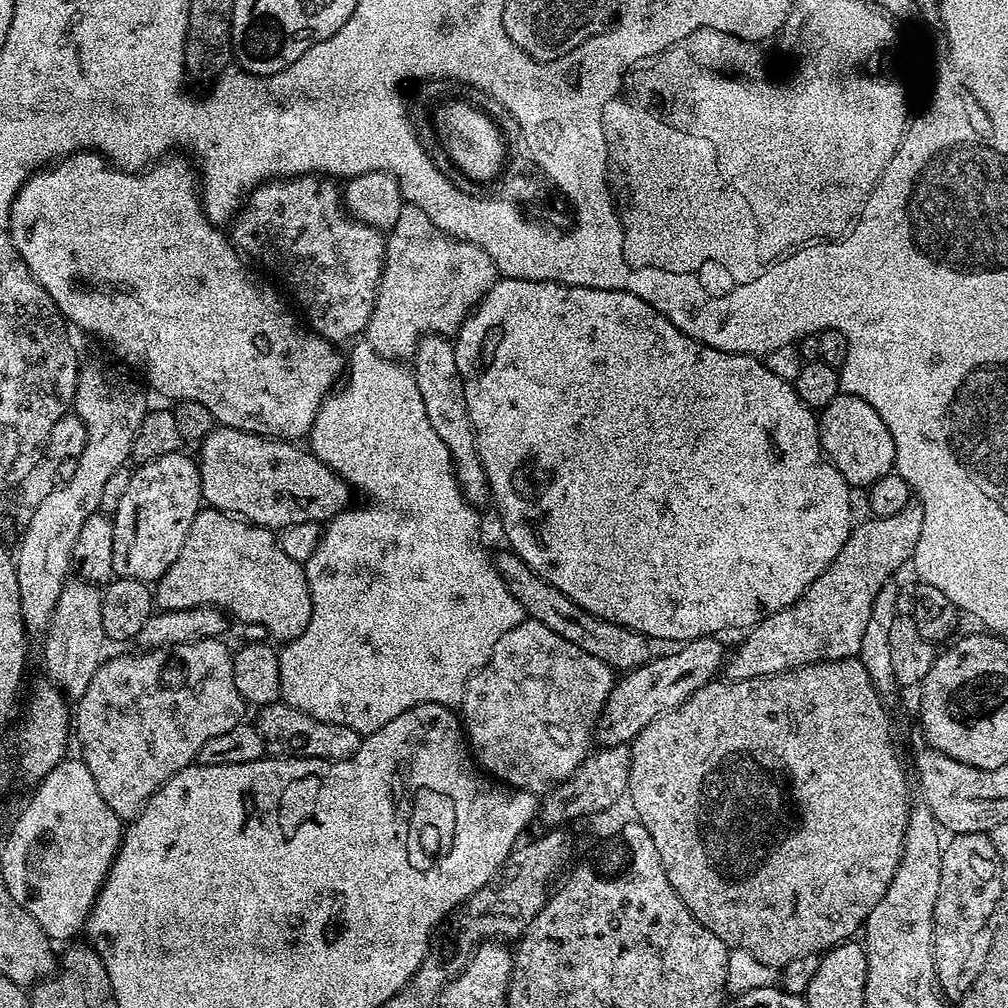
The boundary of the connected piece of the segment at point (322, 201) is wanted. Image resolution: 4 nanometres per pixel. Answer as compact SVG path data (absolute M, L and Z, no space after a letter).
M313 174L266 180L248 193L231 221L231 228L230 239L236 245L236 251L253 265L261 264L273 276L273 281L284 283L283 291L296 299L295 307L302 316L304 311L303 319L311 331L327 340L341 342L355 341L355 336L367 329L376 305L380 275L384 273L386 236L381 229L366 226L345 213L342 188L335 179Z

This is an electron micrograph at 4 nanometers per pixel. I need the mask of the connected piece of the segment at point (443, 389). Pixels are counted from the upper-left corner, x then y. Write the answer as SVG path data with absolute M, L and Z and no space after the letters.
M423 336L416 343L416 352L410 364L412 376L418 382L418 394L422 394L422 402L426 402L426 418L430 418L430 426L434 426L438 438L446 442L446 450L450 450L450 458L456 465L456 481L462 494L474 506L487 505L490 500L488 479L482 458L478 458L470 410L466 410L466 390L458 370L455 343L447 336Z

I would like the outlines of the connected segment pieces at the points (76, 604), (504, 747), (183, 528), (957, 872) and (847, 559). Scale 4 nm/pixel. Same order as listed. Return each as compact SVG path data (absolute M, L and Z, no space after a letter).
M79 578L69 579L62 594L58 594L58 606L54 606L48 633L42 637L47 679L72 702L80 700L82 694L86 694L86 686L90 686L90 678L94 678L105 655L106 637L102 630L100 594L101 589L95 584Z
M525 618L521 624L514 626L514 630L506 630L506 634L502 634L502 638L498 638L498 642L494 645L494 654L490 654L488 661L466 682L466 690L462 694L462 702L458 706L464 734L477 765L489 777L495 778L501 785L509 788L523 788L525 792L533 794L543 794L548 789L555 788L557 784L570 778L574 774L574 770L578 770L580 763L590 755L588 743L590 745L593 743L596 722L610 698L613 683L614 670L610 666L606 666L606 662L602 662L602 658L594 658L594 654L586 654L586 650L578 650L578 646L574 646L574 642L566 642L566 638L554 634L554 630L542 626L542 622Z
M183 451L166 454L133 471L130 486L126 486L122 502L118 502L118 510L112 516L117 577L155 582L178 558L182 542L190 534L190 522L194 522L202 507L197 461L184 455Z
M957 832L951 839L949 844L947 841L943 845L940 853L938 898L934 902L932 919L932 949L939 991L949 1001L956 1002L966 991L964 971L976 952L976 943L993 923L1000 895L1006 891L1006 864L1001 860L998 850L994 850L989 833Z
M909 502L907 506L905 506L904 509L902 509L901 512L899 512L898 514L890 514L890 518L882 518L881 516L872 516L871 518L867 518L868 520L862 521L861 524L859 521L859 523L857 523L855 527L853 527L852 533L849 534L849 536L846 538L846 542L842 546L842 550L838 550L838 558L834 558L834 562L830 562L830 566L827 568L825 572L823 572L821 576L819 576L818 578L814 578L814 582L812 583L812 585L809 586L807 590L804 591L803 594L801 594L799 598L796 599L796 601L794 601L792 605L790 605L786 610L778 610L778 614L770 614L770 618L766 618L763 622L761 622L761 624L756 624L753 628L747 629L745 636L748 637L746 637L745 640L742 641L741 644L738 645L737 648L733 650L733 652L731 649L730 655L727 657L726 663L722 669L723 675L727 677L728 680L749 680L750 678L758 678L759 676L773 676L774 674L778 674L779 672L788 672L792 668L801 668L802 666L806 666L807 664L821 664L822 661L824 660L850 660L859 657L860 647L862 646L862 633L866 631L866 621L870 619L870 606L874 606L874 598L878 594L878 590L880 589L880 587L883 586L883 584L889 583L889 581L891 581L893 577L895 577L892 575L894 575L895 572L898 571L899 568L903 566L903 564L905 567L905 565L907 565L909 561L911 561L912 555L914 554L914 550L920 546L920 535L922 534L923 517L924 515L922 514L922 506L919 504L919 502Z

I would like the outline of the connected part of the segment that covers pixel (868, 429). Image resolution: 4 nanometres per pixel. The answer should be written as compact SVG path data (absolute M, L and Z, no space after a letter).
M841 394L827 404L819 413L820 447L829 462L842 474L844 481L853 489L866 490L878 478L893 471L896 463L894 438L886 430L886 422L878 418L878 410L857 396Z

